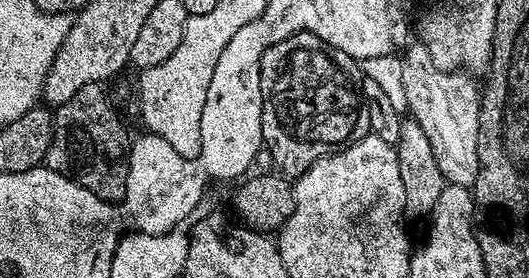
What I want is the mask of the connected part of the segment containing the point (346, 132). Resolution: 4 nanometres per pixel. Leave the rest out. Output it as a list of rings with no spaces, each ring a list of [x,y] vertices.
[[[295,32],[285,38],[285,42],[277,42],[277,46],[265,50],[261,58],[261,98],[263,143],[271,153],[272,165],[288,178],[298,178],[313,162],[343,151],[371,131],[369,110],[363,101],[361,80],[357,75],[357,61],[308,32]]]

